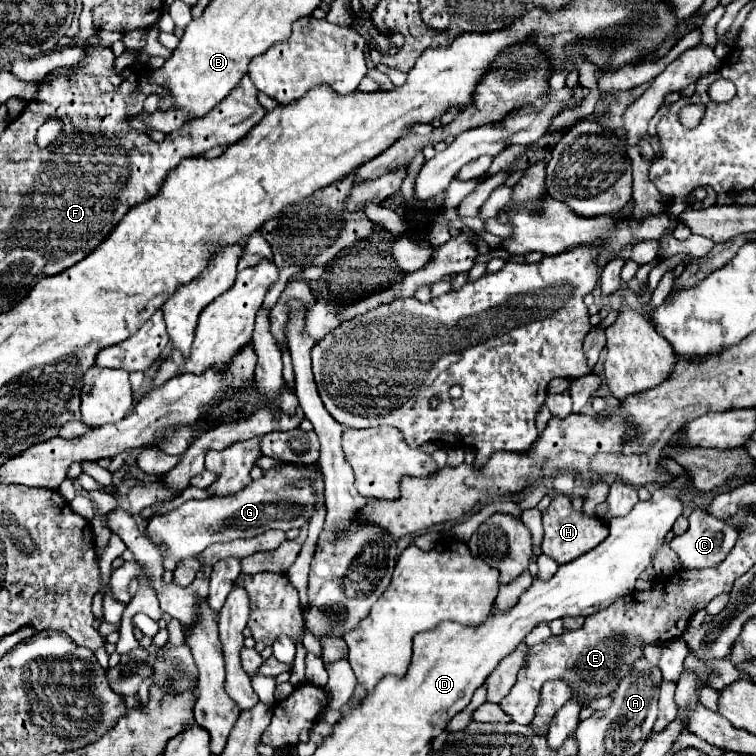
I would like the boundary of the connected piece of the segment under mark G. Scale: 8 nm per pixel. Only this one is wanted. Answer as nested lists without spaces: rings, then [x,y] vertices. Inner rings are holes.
[[[284,466],[266,470],[264,478],[254,480],[250,486],[246,486],[246,490],[240,490],[234,496],[188,500],[166,514],[156,514],[150,518],[144,534],[162,556],[180,562],[184,558],[198,556],[204,548],[216,542],[252,538],[272,528],[284,532],[290,528],[300,528],[312,516],[312,508],[314,508],[312,488],[304,470]]]

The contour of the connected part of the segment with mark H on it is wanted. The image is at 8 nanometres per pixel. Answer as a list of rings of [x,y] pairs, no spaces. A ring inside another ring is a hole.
[[[564,494],[556,496],[550,502],[550,506],[542,512],[542,522],[544,522],[544,532],[546,532],[544,542],[542,542],[542,552],[554,558],[558,566],[564,566],[566,562],[572,562],[574,558],[590,552],[608,536],[608,526],[604,520],[600,520],[598,516],[586,516],[582,512],[572,510],[570,500]]]

